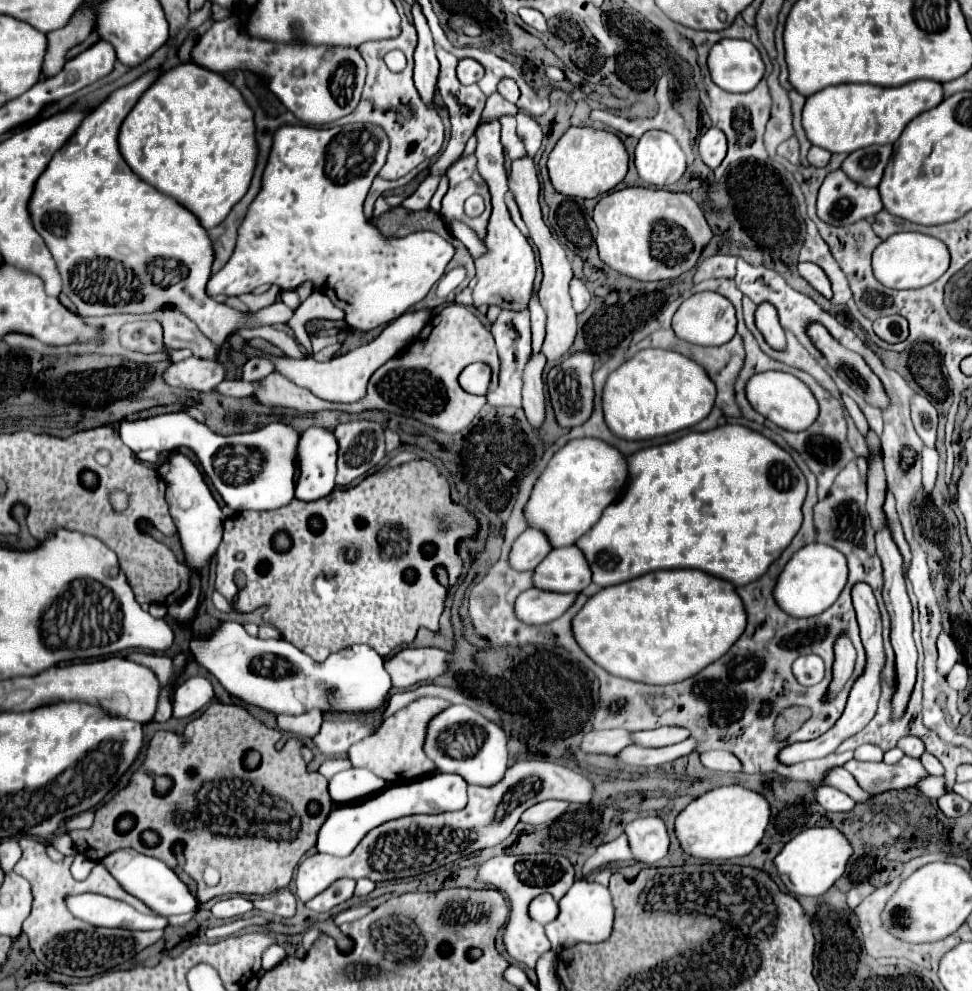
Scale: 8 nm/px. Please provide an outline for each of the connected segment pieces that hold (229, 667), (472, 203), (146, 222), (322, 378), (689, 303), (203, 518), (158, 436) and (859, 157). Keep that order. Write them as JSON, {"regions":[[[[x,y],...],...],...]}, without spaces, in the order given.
{"regions":[[[[234,621],[220,623],[220,627],[210,631],[208,635],[192,635],[190,651],[194,653],[198,663],[202,657],[204,669],[208,669],[230,695],[236,695],[238,699],[250,705],[268,709],[276,715],[280,713],[300,715],[304,711],[310,711],[312,707],[318,707],[320,711],[374,711],[386,703],[386,695],[392,687],[390,675],[384,671],[384,657],[378,655],[368,645],[354,645],[354,647],[342,649],[330,655],[324,663],[318,663],[306,653],[302,653],[300,649],[296,649],[292,643],[284,639],[264,641],[264,639],[252,637],[246,633],[246,629],[240,623],[234,623]]],[[[480,195],[470,197],[470,199],[466,201],[466,205],[464,205],[464,211],[466,211],[468,217],[478,217],[478,215],[484,211],[484,199],[482,199]]],[[[148,71],[134,83],[114,91],[100,107],[86,115],[78,131],[68,139],[68,143],[52,157],[46,171],[40,175],[34,195],[30,199],[30,213],[34,221],[34,229],[46,241],[58,271],[62,275],[62,291],[76,305],[78,315],[84,317],[102,317],[114,313],[154,313],[166,307],[174,307],[182,311],[188,319],[192,319],[200,331],[212,339],[218,347],[240,327],[260,327],[260,325],[284,325],[292,317],[292,309],[288,309],[282,301],[252,313],[250,317],[240,311],[210,299],[204,291],[206,281],[212,275],[214,249],[210,247],[208,231],[202,227],[198,217],[190,213],[184,205],[180,205],[174,197],[168,197],[142,181],[122,159],[118,151],[118,131],[130,109],[136,105],[136,99],[154,83],[158,71]]],[[[420,309],[420,311],[412,311],[412,313],[404,313],[402,317],[398,317],[396,321],[392,321],[372,343],[362,345],[354,351],[348,351],[344,355],[338,355],[326,363],[318,363],[310,353],[304,359],[290,359],[290,357],[274,357],[262,351],[256,351],[252,347],[246,347],[246,341],[240,335],[232,337],[232,349],[246,353],[248,357],[270,357],[276,365],[276,371],[280,371],[282,375],[286,375],[290,381],[294,381],[300,387],[310,389],[314,395],[318,395],[320,399],[326,401],[334,401],[334,403],[354,403],[358,399],[362,399],[366,395],[366,385],[370,375],[384,365],[388,359],[392,359],[394,355],[398,355],[406,345],[410,345],[418,333],[424,329],[424,325],[428,323],[432,315],[432,309]]],[[[696,293],[678,307],[678,311],[674,313],[674,319],[672,319],[672,329],[680,339],[694,343],[694,345],[710,345],[710,347],[724,345],[736,333],[734,305],[718,293]]],[[[176,451],[168,457],[168,465],[170,465],[170,471],[164,477],[164,481],[166,481],[166,501],[170,505],[170,515],[174,517],[174,523],[178,527],[178,535],[180,535],[180,541],[182,541],[182,547],[184,547],[184,553],[186,553],[186,563],[192,569],[192,585],[190,585],[188,593],[178,603],[172,603],[168,607],[168,613],[176,623],[184,625],[184,623],[192,621],[194,615],[196,615],[198,595],[200,595],[200,585],[198,585],[200,569],[218,551],[218,545],[222,541],[222,523],[224,523],[226,517],[222,513],[220,505],[216,503],[216,499],[212,497],[208,485],[204,483],[204,477],[202,477],[200,469],[194,465],[194,461],[188,455]]],[[[174,411],[138,421],[124,419],[120,423],[120,437],[130,449],[156,449],[160,453],[170,453],[182,447],[192,449],[216,491],[234,511],[268,511],[284,507],[294,499],[294,469],[300,433],[284,421],[274,421],[252,433],[224,437],[212,433],[186,411]]],[[[870,145],[858,149],[842,163],[844,173],[866,187],[878,187],[884,169],[892,157],[892,145]]]]}

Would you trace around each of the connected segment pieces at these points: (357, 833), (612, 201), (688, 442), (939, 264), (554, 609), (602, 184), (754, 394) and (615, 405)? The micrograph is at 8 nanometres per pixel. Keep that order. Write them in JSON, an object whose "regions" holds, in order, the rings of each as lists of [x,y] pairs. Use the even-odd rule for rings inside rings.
{"regions":[[[[434,773],[430,777],[422,777],[422,779],[408,783],[408,785],[388,787],[388,789],[380,791],[378,795],[372,795],[360,803],[338,807],[328,815],[326,823],[322,825],[322,829],[318,833],[316,849],[320,853],[346,857],[354,851],[354,847],[360,843],[360,839],[364,839],[364,835],[368,831],[372,831],[374,827],[378,827],[386,821],[400,819],[406,815],[432,813],[434,809],[462,809],[462,807],[466,807],[466,787],[468,787],[468,783],[460,775]]],[[[626,187],[602,195],[594,209],[594,221],[598,225],[600,259],[614,271],[638,281],[680,277],[696,265],[702,249],[712,239],[700,205],[688,193],[664,189]]],[[[722,425],[712,431],[704,431],[704,433],[688,433],[676,441],[654,445],[654,447],[648,447],[648,449],[642,449],[630,455],[628,465],[630,465],[630,475],[628,475],[628,487],[624,495],[616,503],[606,507],[600,521],[584,537],[576,541],[576,545],[584,551],[590,563],[592,581],[600,587],[618,585],[622,581],[640,577],[654,569],[702,569],[714,577],[732,581],[736,587],[740,587],[740,585],[760,579],[768,571],[768,567],[782,555],[782,551],[790,545],[790,541],[794,539],[794,535],[798,533],[802,525],[802,503],[806,499],[806,477],[802,475],[802,471],[798,469],[798,465],[794,463],[788,451],[784,451],[780,445],[776,445],[772,439],[764,437],[762,433],[748,429],[744,425]]],[[[896,233],[882,241],[872,255],[876,279],[890,289],[918,289],[930,285],[946,273],[948,265],[950,265],[948,247],[936,237],[924,233]]],[[[532,587],[516,599],[516,615],[524,623],[550,623],[564,615],[576,597],[576,593],[538,591],[536,587]]],[[[570,127],[548,157],[548,171],[558,193],[568,197],[592,199],[614,189],[628,171],[628,153],[620,137],[612,131],[592,127]]],[[[766,371],[754,375],[746,385],[746,397],[758,413],[762,413],[766,419],[774,421],[778,427],[788,431],[804,431],[818,417],[818,401],[814,399],[812,391],[804,381],[790,373]]],[[[644,349],[610,373],[602,405],[604,419],[614,435],[630,441],[642,441],[670,435],[700,423],[712,411],[714,397],[716,387],[698,363],[676,351]]]]}

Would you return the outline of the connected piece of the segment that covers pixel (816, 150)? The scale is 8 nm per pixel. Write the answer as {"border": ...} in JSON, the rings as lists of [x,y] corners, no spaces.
{"border":[[[812,147],[808,151],[808,161],[814,167],[826,167],[830,163],[830,157],[832,157],[832,153],[826,151],[826,149],[822,149],[822,147]]]}

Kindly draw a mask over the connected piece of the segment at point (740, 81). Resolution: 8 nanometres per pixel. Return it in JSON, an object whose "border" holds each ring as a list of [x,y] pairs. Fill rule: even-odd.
{"border":[[[744,39],[718,41],[708,55],[708,67],[712,81],[730,93],[752,91],[764,77],[758,49]]]}

